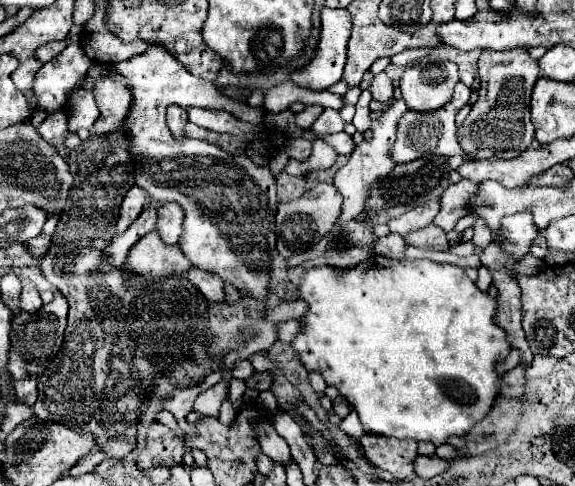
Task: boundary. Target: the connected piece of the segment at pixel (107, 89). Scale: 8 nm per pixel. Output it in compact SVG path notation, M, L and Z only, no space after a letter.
M100 79L94 85L94 97L100 107L100 117L94 123L94 131L100 135L110 135L122 125L132 95L126 85L120 85L118 81Z

